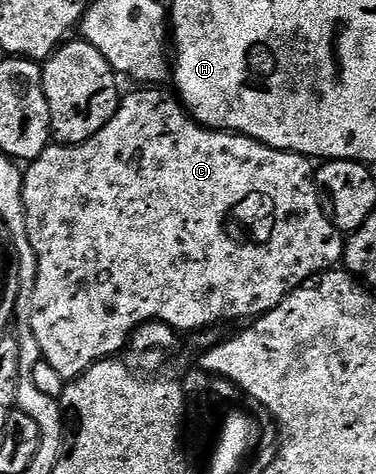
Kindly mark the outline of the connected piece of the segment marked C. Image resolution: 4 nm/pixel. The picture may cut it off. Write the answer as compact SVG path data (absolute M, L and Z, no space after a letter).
M163 89L135 90L139 91L132 95L124 94L120 98L112 119L99 132L81 144L48 145L37 158L30 160L23 173L25 225L33 253L37 257L37 281L31 290L29 312L31 332L33 337L37 337L41 359L66 381L83 375L103 359L118 356L119 350L128 346L135 328L142 323L168 323L176 332L183 333L211 329L216 326L214 323L223 323L226 319L250 320L266 315L308 279L332 270L343 258L344 236L323 211L319 191L315 187L313 163L308 156L299 155L296 151L278 151L275 147L266 147L247 135L202 127L188 115L187 108L174 94L166 95L159 91Z

